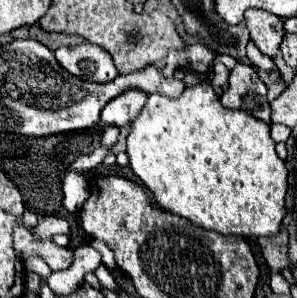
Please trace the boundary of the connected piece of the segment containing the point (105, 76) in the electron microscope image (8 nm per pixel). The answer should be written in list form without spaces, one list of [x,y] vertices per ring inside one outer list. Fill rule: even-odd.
[[[80,43],[76,47],[60,47],[54,51],[54,55],[58,63],[78,79],[108,83],[118,75],[116,65],[108,55],[108,51],[92,43]]]

